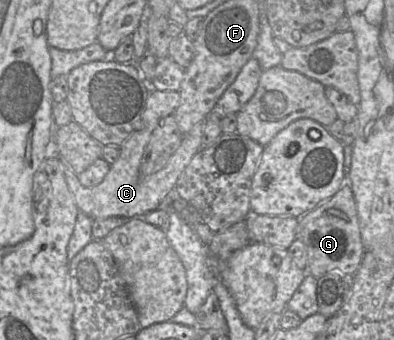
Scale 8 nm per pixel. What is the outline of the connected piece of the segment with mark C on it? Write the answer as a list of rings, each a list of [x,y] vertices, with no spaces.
[[[150,91],[145,110],[141,116],[141,121],[136,122],[135,130],[120,146],[118,159],[111,164],[109,172],[97,186],[84,187],[80,183],[78,175],[74,173],[68,162],[64,158],[59,158],[66,182],[73,194],[79,211],[85,213],[92,219],[105,219],[112,216],[131,219],[137,216],[143,216],[158,208],[172,209],[172,199],[170,197],[174,193],[179,176],[190,163],[193,156],[200,150],[205,120],[195,124],[191,130],[184,135],[181,145],[171,156],[163,169],[151,176],[141,178],[140,165],[145,147],[150,140],[153,130],[157,127],[162,118],[173,115],[179,104],[179,91]]]

